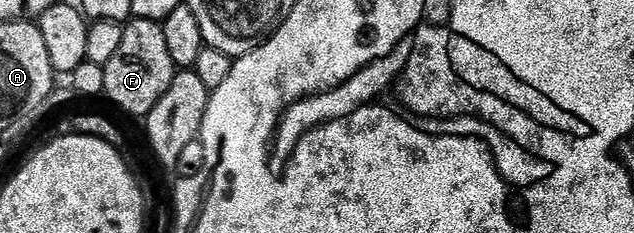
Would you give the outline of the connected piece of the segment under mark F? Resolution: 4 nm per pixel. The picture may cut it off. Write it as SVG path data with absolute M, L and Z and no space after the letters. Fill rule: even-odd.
M133 18L124 23L123 41L115 56L107 60L105 67L105 93L119 109L133 118L144 119L159 104L159 100L171 88L171 80L177 75L178 67L171 60L167 49L167 36L160 22Z

